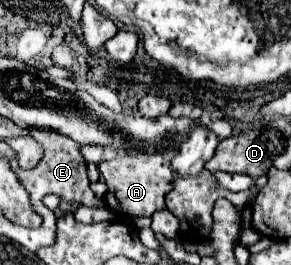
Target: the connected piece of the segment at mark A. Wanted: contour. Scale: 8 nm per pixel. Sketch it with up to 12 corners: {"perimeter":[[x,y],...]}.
{"perimeter":[[162,154],[100,162],[112,212],[166,208],[174,174]]}

